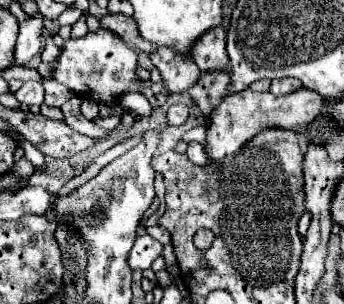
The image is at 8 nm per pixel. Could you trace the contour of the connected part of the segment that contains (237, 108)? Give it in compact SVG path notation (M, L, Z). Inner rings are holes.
M251 89L239 91L235 95L227 95L211 113L207 123L207 137L205 137L205 153L209 161L219 161L225 155L235 153L241 149L251 137L255 137L261 129L267 127L283 127L293 129L297 133L305 131L303 125L313 121L315 115L323 111L323 99L317 91L299 89L291 95L275 97L273 93L255 93Z

